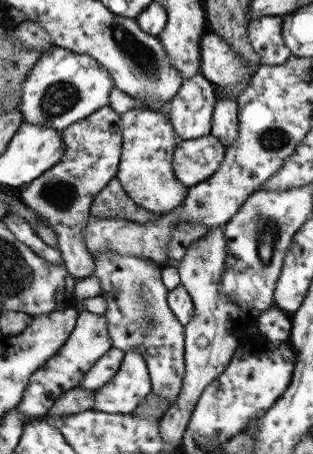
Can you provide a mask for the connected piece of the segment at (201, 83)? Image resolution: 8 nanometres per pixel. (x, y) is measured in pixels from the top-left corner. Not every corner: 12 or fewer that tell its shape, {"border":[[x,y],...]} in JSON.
{"border":[[185,80],[168,102],[179,141],[211,134],[215,87]]}

